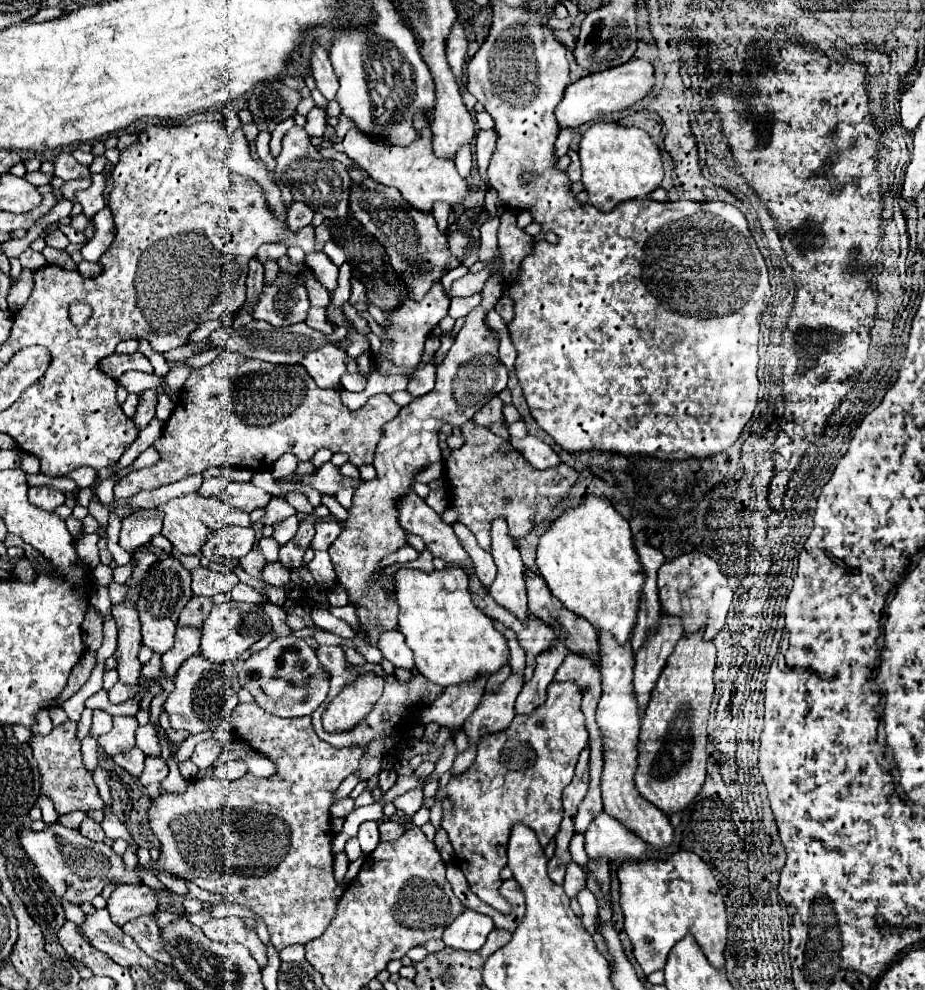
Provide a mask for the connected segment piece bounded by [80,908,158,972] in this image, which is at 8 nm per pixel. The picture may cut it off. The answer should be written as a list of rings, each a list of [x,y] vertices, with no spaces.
[[[100,908],[94,914],[90,914],[84,926],[80,926],[80,930],[94,948],[108,954],[120,966],[142,966],[148,972],[152,964],[158,964],[158,960],[150,958],[144,950],[140,950],[132,936],[124,934],[124,930],[110,920],[106,908]]]

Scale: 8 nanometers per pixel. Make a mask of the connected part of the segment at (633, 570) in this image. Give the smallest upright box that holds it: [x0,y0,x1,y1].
[536,496,646,644]

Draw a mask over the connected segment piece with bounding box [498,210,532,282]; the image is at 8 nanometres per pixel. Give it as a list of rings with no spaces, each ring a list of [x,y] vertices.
[[[504,212],[500,216],[500,230],[498,230],[498,244],[504,256],[504,278],[512,282],[518,274],[520,262],[532,250],[532,236],[524,234],[524,230],[516,228],[516,214]]]

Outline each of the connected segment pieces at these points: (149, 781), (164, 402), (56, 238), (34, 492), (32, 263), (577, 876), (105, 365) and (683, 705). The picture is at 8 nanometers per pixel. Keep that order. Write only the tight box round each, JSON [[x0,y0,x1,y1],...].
[[140,756,168,788],[156,388,174,420],[46,230,70,250],[28,486,64,512],[20,250,46,272],[564,860,586,898],[100,352,152,380],[634,632,716,814]]

